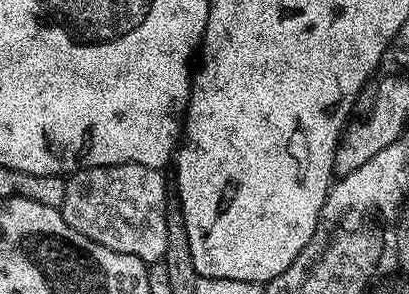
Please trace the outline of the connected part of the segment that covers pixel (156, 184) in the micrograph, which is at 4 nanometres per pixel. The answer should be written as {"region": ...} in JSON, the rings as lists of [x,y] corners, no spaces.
{"region":[[[124,163],[123,165],[111,165],[110,167],[82,167],[80,171],[74,171],[65,179],[65,196],[63,197],[63,205],[60,213],[67,221],[67,225],[71,225],[71,229],[75,229],[79,233],[83,233],[83,237],[87,237],[91,241],[95,241],[99,245],[103,245],[107,249],[115,249],[119,253],[127,253],[128,255],[138,255],[146,265],[150,265],[157,260],[162,260],[167,248],[167,215],[166,211],[171,206],[169,195],[165,192],[165,179],[160,170],[156,167],[148,167],[147,165],[135,165],[134,163]]]}

